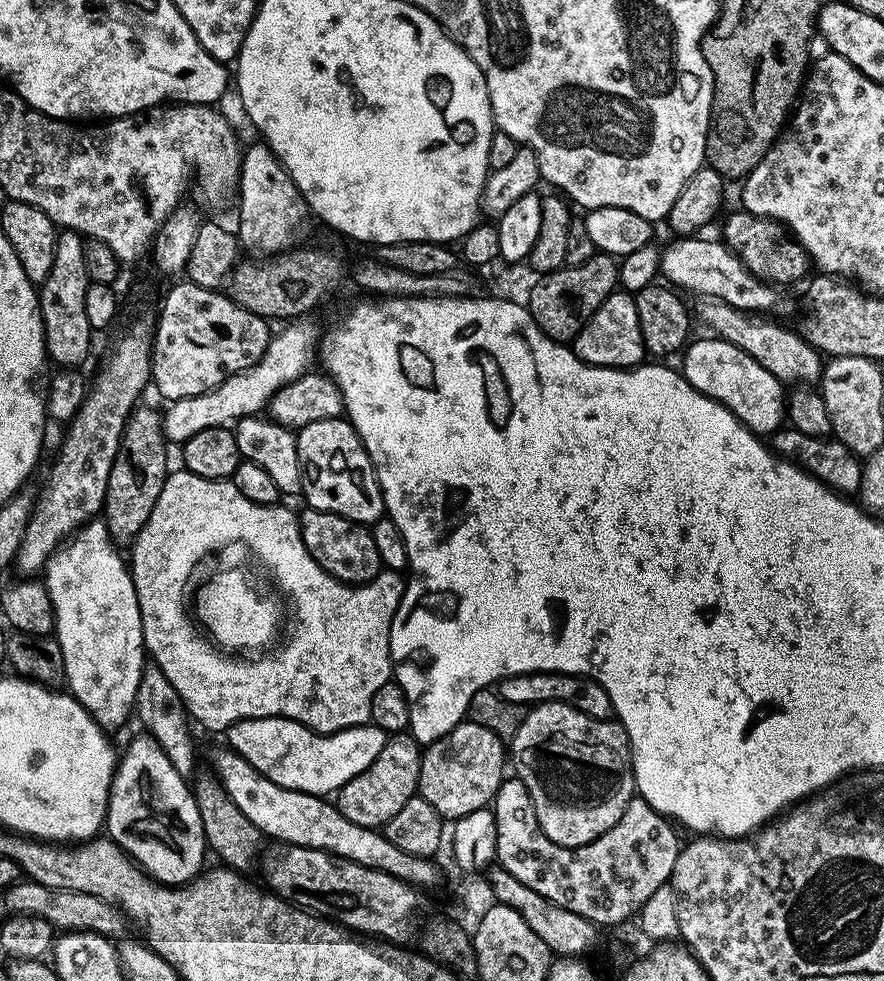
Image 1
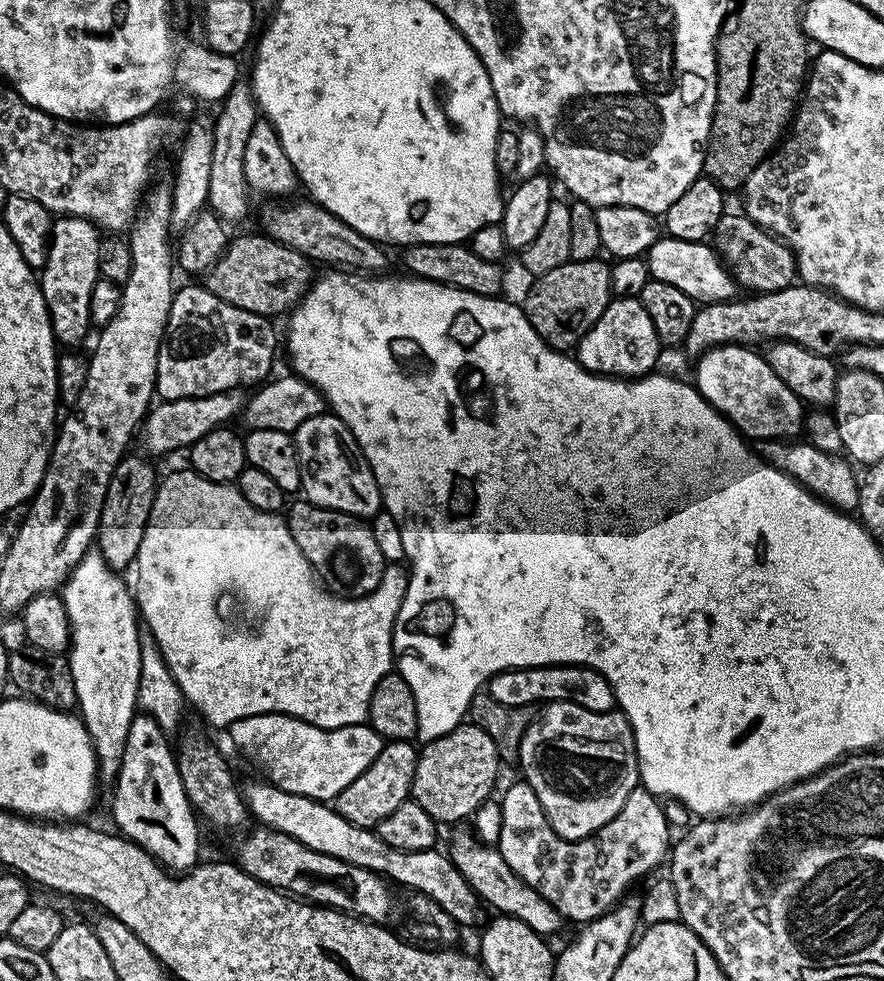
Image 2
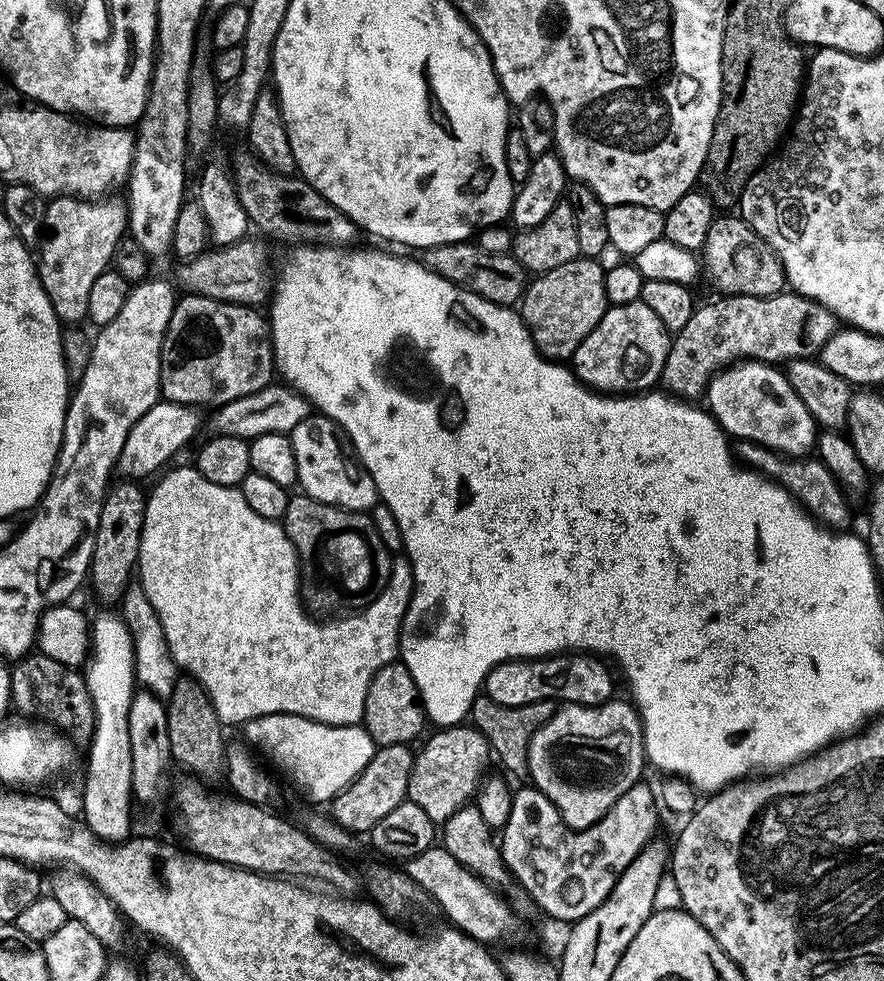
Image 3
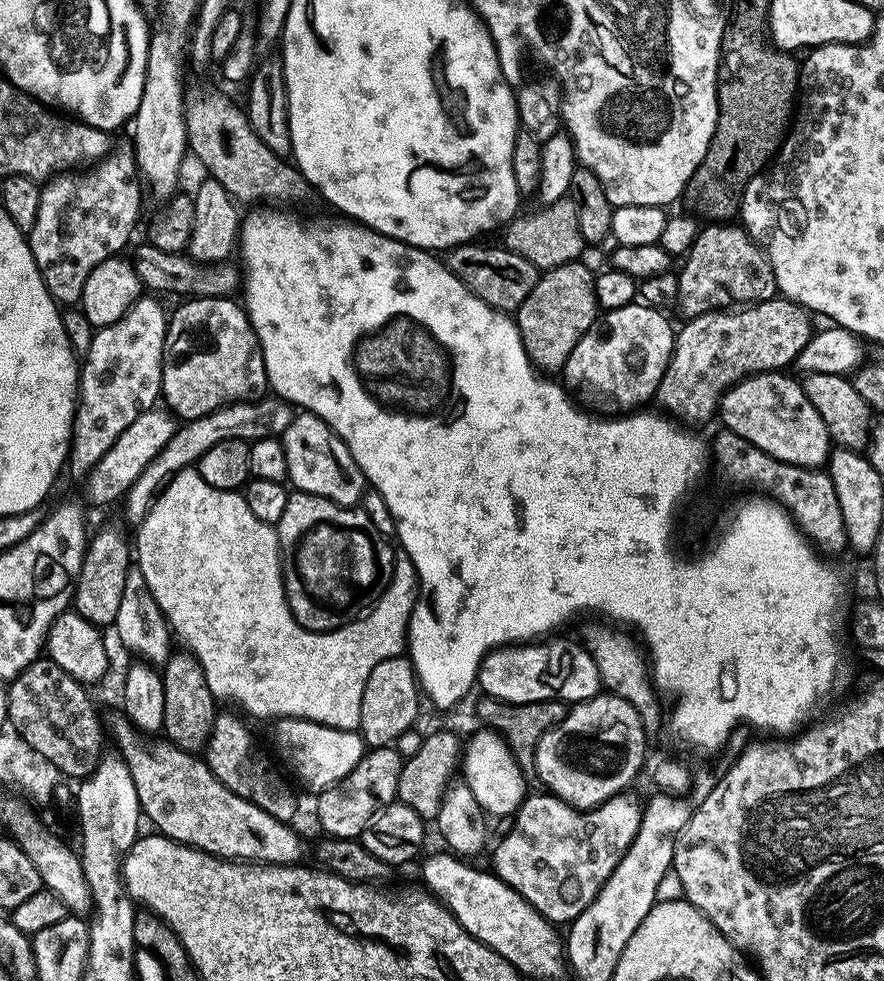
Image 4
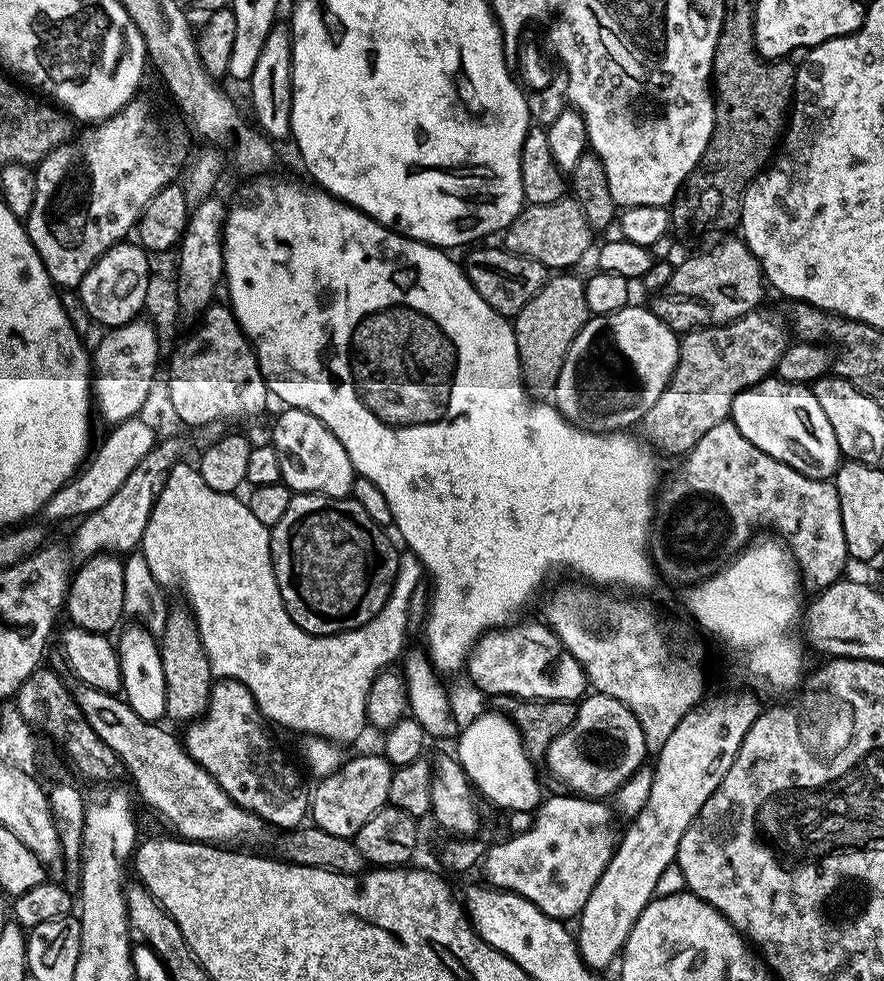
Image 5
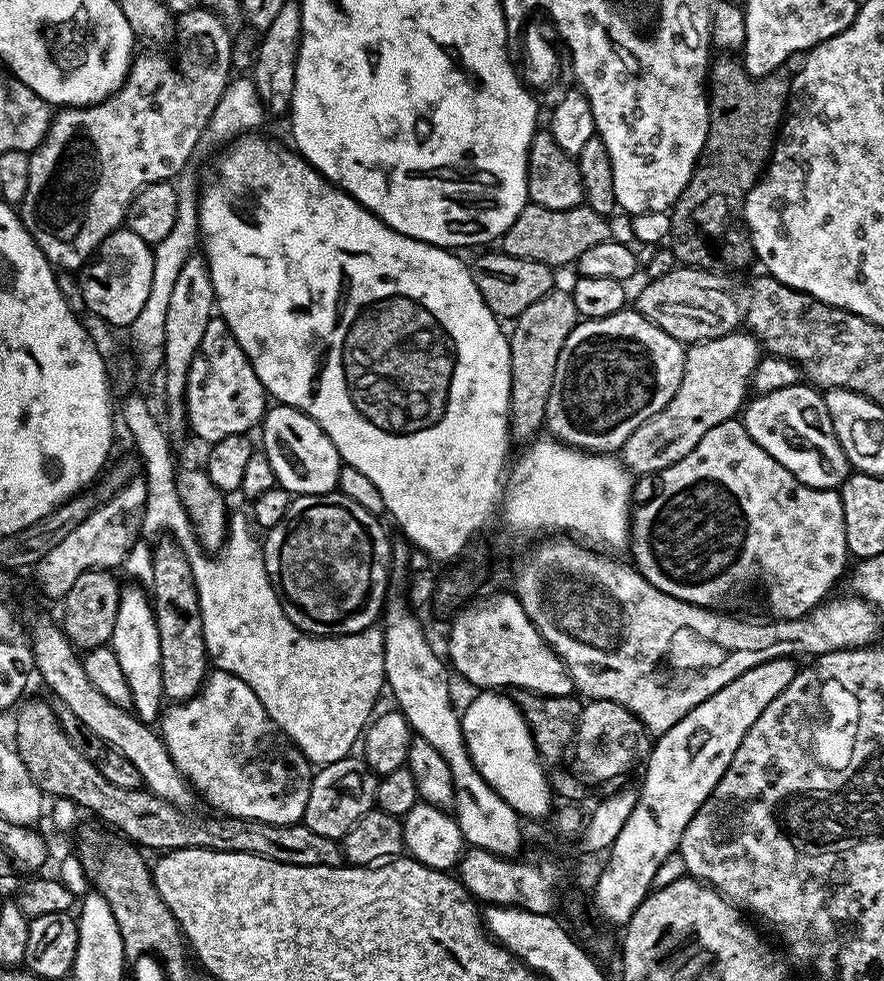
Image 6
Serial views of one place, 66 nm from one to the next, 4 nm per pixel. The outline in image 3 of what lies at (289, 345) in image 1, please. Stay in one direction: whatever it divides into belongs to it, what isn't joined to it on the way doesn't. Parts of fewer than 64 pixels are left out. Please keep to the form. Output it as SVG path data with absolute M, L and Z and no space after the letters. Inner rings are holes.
M161 402L146 410L146 414L134 422L130 434L126 434L126 446L122 446L118 461L118 472L124 475L121 477L140 482L143 481L143 476L148 476L151 472L159 473L165 467L163 464L199 430L200 416L196 412L199 411L195 407L171 402Z

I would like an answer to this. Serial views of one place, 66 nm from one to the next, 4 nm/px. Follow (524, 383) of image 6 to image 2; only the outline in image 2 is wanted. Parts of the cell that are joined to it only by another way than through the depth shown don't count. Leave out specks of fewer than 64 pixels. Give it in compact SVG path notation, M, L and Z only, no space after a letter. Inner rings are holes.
M597 258L595 260L574 260L570 259L562 266L556 267L554 270L549 270L547 274L535 277L531 281L532 285L528 288L528 293L525 294L524 300L522 299L522 307L526 318L530 322L530 326L534 326L534 330L538 330L538 334L542 338L542 342L546 342L550 347L558 349L559 352L567 353L569 350L575 349L576 345L580 343L580 340L585 336L589 330L594 326L594 322L598 322L598 318L602 318L602 314L606 310L608 301L613 299L612 295L612 270L606 263L603 264L603 259Z

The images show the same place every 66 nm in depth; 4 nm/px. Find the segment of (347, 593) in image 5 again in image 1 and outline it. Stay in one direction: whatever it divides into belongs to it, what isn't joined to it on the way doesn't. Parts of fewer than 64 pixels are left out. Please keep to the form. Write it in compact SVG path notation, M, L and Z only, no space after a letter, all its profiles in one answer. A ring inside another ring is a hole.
M305 507L303 511L299 513L300 537L322 570L344 584L368 584L380 573L382 565L378 558L378 546L374 546L372 533L365 525L326 510Z

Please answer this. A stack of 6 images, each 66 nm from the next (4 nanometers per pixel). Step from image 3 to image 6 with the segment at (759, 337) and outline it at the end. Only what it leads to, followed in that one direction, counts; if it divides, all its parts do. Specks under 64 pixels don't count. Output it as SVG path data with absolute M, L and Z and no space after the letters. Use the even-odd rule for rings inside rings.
M737 330L722 338L687 345L682 382L674 398L670 398L661 412L642 422L642 426L638 426L638 430L626 438L622 449L625 468L637 477L648 478L686 458L686 454L690 454L690 450L702 442L702 437L709 430L733 419L743 409L750 392L750 381L761 359L762 345L747 330Z

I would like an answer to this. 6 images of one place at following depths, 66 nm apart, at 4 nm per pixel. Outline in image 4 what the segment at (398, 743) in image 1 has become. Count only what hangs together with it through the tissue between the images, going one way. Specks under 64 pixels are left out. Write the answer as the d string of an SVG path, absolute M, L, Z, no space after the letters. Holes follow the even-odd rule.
M395 747L373 748L365 751L363 758L334 786L325 788L316 799L316 820L324 836L337 836L354 840L370 826L370 818L386 806L397 803L398 774L402 774L405 758Z

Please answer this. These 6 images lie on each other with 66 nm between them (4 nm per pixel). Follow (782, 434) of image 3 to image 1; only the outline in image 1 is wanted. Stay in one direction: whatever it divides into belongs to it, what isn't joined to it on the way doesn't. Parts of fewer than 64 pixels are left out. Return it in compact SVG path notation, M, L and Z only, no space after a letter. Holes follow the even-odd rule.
M719 338L707 339L693 339L683 349L682 375L690 382L690 386L729 408L750 431L757 434L775 432L786 420L785 385L774 378L770 370L758 366L758 362L754 362L754 358L738 346Z

